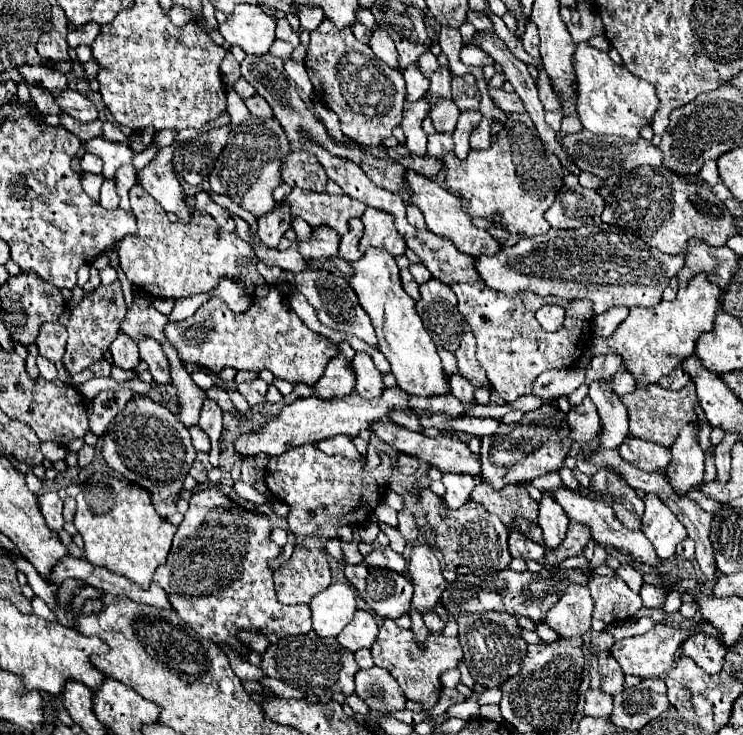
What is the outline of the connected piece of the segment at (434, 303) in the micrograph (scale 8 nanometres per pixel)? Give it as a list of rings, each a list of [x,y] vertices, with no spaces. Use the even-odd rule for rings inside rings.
[[[430,279],[420,285],[420,301],[416,311],[422,317],[426,331],[438,347],[456,353],[464,335],[464,319],[456,309],[456,297],[448,285],[438,279]]]

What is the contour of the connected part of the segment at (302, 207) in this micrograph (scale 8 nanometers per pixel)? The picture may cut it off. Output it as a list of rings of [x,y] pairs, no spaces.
[[[328,181],[326,191],[314,193],[304,189],[292,189],[292,193],[278,205],[290,205],[290,215],[304,219],[310,227],[332,227],[344,235],[350,227],[348,221],[360,217],[366,209],[364,203],[348,197],[334,181]]]

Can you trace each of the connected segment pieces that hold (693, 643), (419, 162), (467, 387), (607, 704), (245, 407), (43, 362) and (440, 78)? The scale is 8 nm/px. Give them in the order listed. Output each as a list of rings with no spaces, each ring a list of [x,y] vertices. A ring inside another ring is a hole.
[[[698,633],[698,635],[692,635],[682,645],[682,653],[680,655],[694,659],[696,665],[700,665],[700,669],[704,669],[708,675],[716,675],[722,669],[726,647],[720,645],[718,639]]]
[[[400,147],[398,151],[388,149],[388,157],[394,159],[396,163],[402,163],[406,169],[416,171],[422,177],[436,177],[442,171],[442,161],[440,159],[434,159],[434,157],[428,157],[428,155],[424,155],[424,157],[410,155],[404,147]]]
[[[454,375],[450,377],[450,387],[452,387],[452,395],[466,405],[464,411],[468,411],[470,403],[474,401],[474,387],[468,383],[468,379],[464,379],[462,375]]]
[[[588,689],[586,691],[584,715],[588,715],[588,717],[608,717],[610,713],[612,713],[612,697],[598,691],[598,689]]]
[[[229,389],[228,393],[236,409],[243,415],[248,414],[250,406],[246,399],[236,389]]]
[[[42,355],[36,357],[36,363],[38,363],[38,369],[40,369],[40,377],[42,379],[56,379],[56,367],[52,361],[44,359]]]
[[[440,67],[436,73],[430,75],[430,89],[426,91],[424,99],[430,105],[434,105],[438,99],[450,99],[450,81],[452,81],[452,73]]]

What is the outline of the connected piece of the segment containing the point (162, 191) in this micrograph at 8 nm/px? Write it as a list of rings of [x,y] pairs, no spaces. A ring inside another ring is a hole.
[[[225,113],[200,129],[189,128],[179,131],[173,144],[162,147],[158,151],[158,155],[142,171],[136,173],[136,183],[140,187],[144,187],[144,191],[148,191],[168,213],[172,211],[178,219],[190,221],[192,209],[184,205],[184,193],[182,193],[182,187],[180,187],[176,173],[172,169],[174,149],[179,142],[196,139],[203,132],[229,123],[230,116]]]

